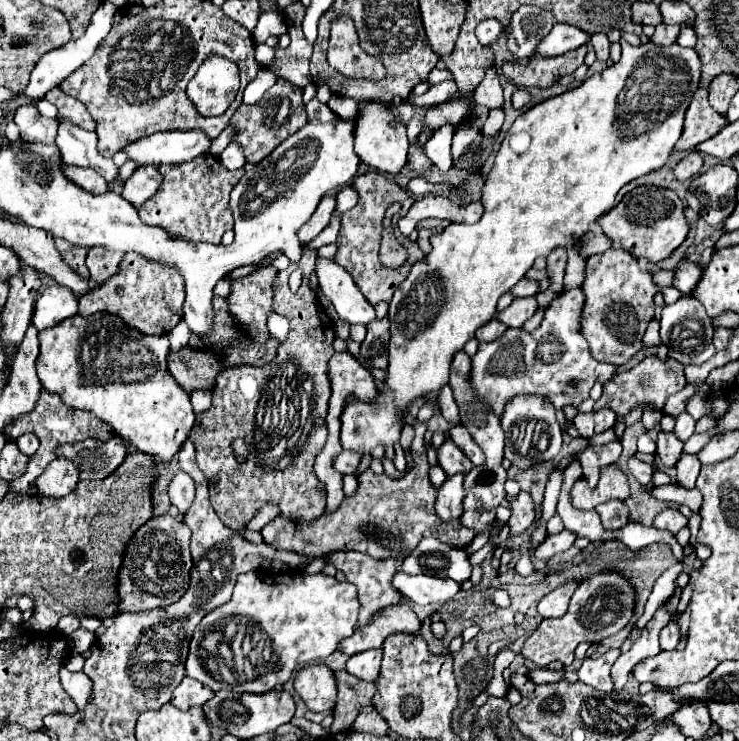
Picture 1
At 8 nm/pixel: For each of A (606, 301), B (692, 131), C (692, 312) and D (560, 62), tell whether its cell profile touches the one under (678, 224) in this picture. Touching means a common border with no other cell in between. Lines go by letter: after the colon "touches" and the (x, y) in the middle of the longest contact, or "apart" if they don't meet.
A: touches (627, 251)
B: apart
C: apart
D: apart

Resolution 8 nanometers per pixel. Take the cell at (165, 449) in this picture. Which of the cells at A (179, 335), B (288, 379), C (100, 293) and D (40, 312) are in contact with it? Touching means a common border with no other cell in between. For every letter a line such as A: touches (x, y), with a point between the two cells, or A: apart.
A: touches (169, 341)
B: touches (192, 427)
C: touches (123, 321)
D: touches (59, 322)

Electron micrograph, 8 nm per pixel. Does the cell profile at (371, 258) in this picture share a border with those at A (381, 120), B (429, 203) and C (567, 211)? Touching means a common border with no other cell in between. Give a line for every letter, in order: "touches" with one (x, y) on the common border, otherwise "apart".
A: touches (382, 173)
B: touches (401, 232)
C: touches (406, 276)

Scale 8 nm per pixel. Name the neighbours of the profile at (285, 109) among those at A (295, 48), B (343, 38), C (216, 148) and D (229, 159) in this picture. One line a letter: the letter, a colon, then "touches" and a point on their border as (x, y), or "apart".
A: touches (291, 83)
B: apart
C: touches (232, 132)
D: touches (241, 149)

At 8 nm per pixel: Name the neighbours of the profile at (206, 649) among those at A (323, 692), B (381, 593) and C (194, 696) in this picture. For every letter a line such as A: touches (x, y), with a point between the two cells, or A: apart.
A: touches (310, 663)
B: touches (358, 599)
C: touches (200, 682)

